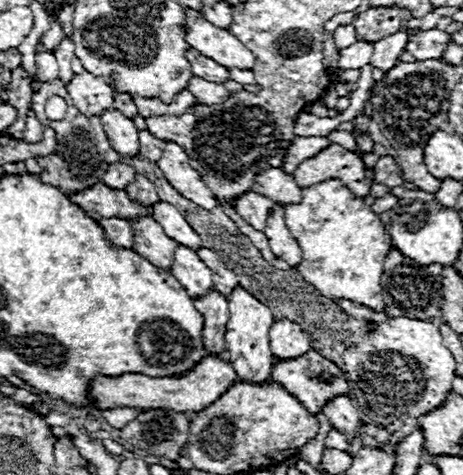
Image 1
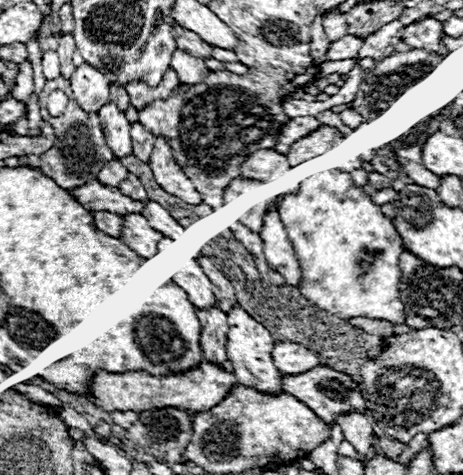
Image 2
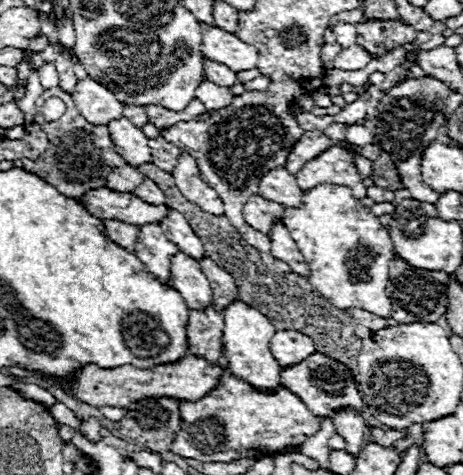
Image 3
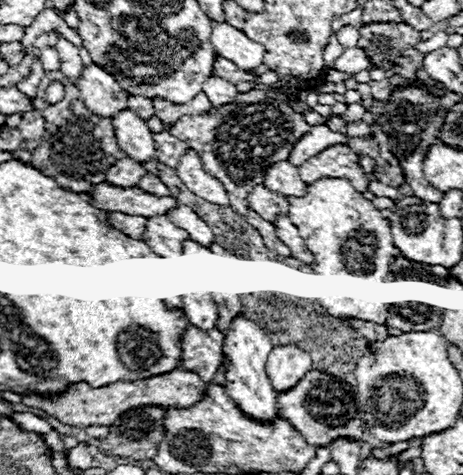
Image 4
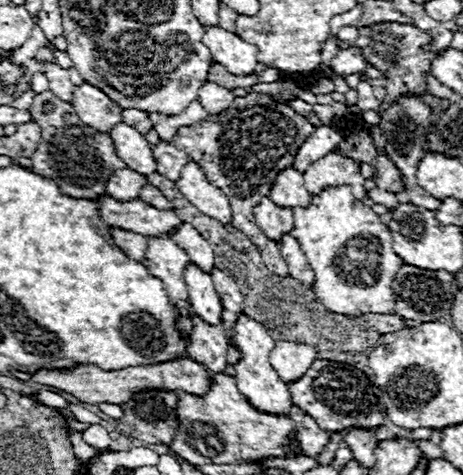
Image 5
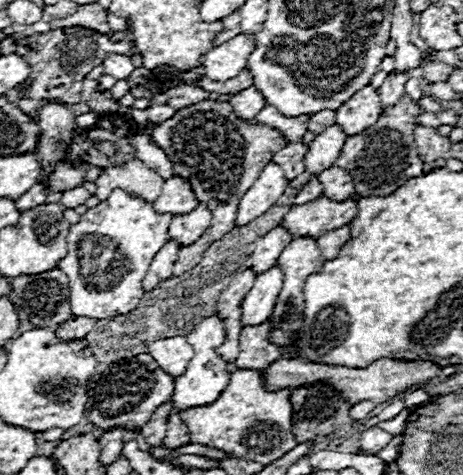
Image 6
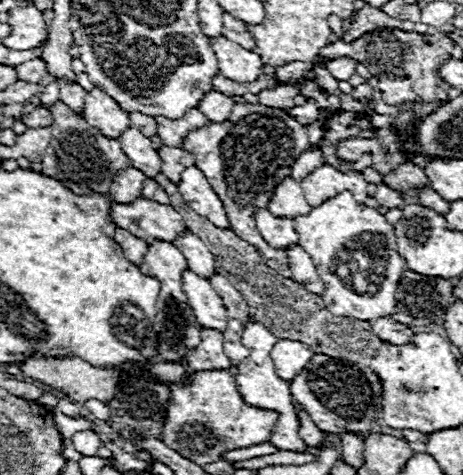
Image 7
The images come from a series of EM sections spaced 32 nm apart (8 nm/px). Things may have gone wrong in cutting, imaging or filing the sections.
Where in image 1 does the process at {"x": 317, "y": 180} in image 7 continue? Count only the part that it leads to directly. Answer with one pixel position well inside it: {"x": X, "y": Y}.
{"x": 334, "y": 163}

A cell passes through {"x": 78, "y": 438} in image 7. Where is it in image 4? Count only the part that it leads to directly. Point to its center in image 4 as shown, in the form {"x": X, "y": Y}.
{"x": 79, "y": 457}

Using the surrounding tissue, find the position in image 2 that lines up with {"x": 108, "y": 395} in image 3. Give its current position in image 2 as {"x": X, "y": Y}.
{"x": 116, "y": 401}

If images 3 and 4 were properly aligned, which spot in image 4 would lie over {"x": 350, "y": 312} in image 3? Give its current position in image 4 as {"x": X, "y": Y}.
{"x": 346, "y": 319}

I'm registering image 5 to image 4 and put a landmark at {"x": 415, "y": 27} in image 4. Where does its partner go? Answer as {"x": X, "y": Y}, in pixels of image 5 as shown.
{"x": 419, "y": 26}

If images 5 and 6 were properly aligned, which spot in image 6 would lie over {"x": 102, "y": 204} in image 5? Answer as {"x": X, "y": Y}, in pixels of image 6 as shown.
{"x": 359, "y": 202}

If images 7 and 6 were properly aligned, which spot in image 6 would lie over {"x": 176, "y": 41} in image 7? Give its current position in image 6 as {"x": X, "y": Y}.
{"x": 286, "y": 41}

